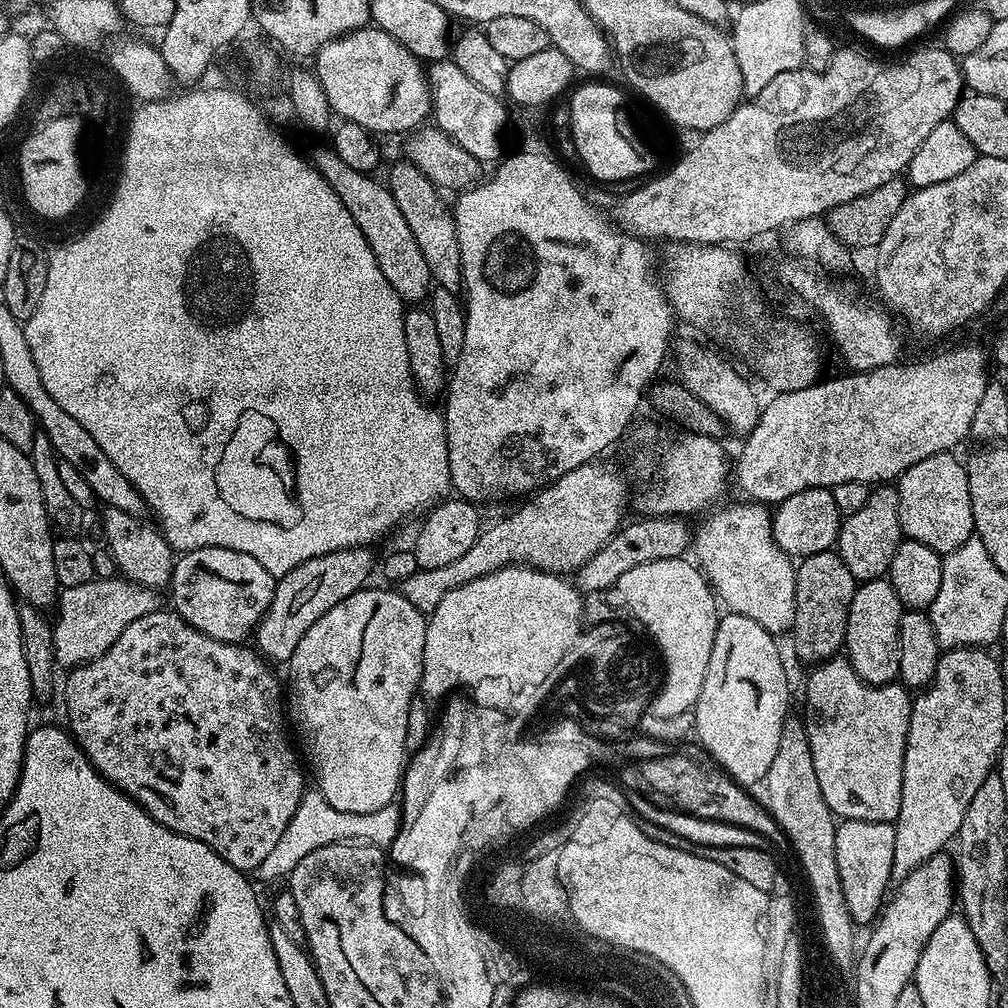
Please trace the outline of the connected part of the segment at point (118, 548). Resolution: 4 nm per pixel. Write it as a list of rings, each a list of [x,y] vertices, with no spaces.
[[[105,507],[104,540],[106,549],[113,556],[119,575],[134,584],[147,588],[163,589],[172,579],[174,549],[168,545],[163,532],[155,523],[147,524],[147,519],[126,514],[126,510],[114,510]]]

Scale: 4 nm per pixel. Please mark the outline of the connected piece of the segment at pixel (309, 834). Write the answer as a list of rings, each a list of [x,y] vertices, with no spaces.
[[[317,788],[305,789],[298,802],[298,810],[294,810],[294,818],[290,818],[290,826],[286,826],[282,838],[278,838],[278,846],[266,854],[266,859],[260,862],[252,873],[255,883],[283,881],[291,876],[294,866],[306,858],[306,854],[321,849],[322,846],[341,843],[365,843],[375,848],[389,849],[397,836],[402,821],[401,805],[393,802],[381,810],[371,811],[369,814],[347,813],[335,810],[326,801],[325,796]]]

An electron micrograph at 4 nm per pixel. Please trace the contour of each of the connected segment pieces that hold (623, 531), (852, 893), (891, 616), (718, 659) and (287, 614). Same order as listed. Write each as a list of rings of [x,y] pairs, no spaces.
[[[644,516],[636,519],[640,520],[633,524],[625,523],[618,529],[610,542],[606,542],[606,546],[602,546],[602,550],[598,550],[598,554],[594,554],[594,558],[590,558],[590,562],[586,562],[580,567],[580,571],[575,573],[575,583],[585,593],[607,593],[608,589],[614,586],[614,582],[618,582],[622,574],[626,574],[626,570],[634,570],[634,566],[642,566],[646,562],[675,560],[683,557],[687,548],[689,551],[690,528],[688,532],[687,519],[678,516]]]
[[[840,820],[837,823],[834,854],[838,864],[838,878],[849,914],[857,925],[871,925],[880,916],[882,905],[889,895],[888,884],[893,883],[895,829],[895,823],[886,822]]]
[[[886,578],[865,580],[857,583],[854,598],[850,598],[850,614],[846,622],[846,659],[852,664],[852,669],[867,684],[890,684],[900,674],[900,651],[898,650],[898,622],[902,605],[898,594],[894,594],[894,586]]]
[[[725,611],[716,621],[714,650],[710,650],[710,662],[706,666],[706,678],[702,678],[702,694],[698,694],[695,706],[695,739],[713,756],[715,763],[723,768],[737,784],[759,785],[774,762],[778,742],[782,742],[784,719],[790,715],[788,708],[788,672],[780,657],[777,637],[762,630],[758,622],[746,618],[746,614]]]
[[[368,546],[334,550],[330,554],[310,558],[279,577],[268,612],[256,625],[254,633],[254,641],[256,640],[257,644],[255,647],[260,655],[272,662],[288,661],[294,654],[298,642],[302,642],[302,634],[306,634],[306,630],[310,630],[310,626],[314,626],[314,622],[318,622],[318,618],[326,614],[326,610],[338,606],[338,602],[342,602],[359,588],[365,587],[367,580],[364,579],[374,572],[372,550]]]

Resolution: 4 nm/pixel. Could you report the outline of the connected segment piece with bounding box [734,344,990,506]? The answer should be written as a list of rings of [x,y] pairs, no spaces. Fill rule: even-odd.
[[[960,344],[957,348],[952,348],[949,352],[944,352],[941,356],[932,356],[929,360],[920,360],[917,364],[904,364],[905,362],[897,362],[894,364],[887,364],[886,366],[878,366],[877,368],[872,368],[868,372],[858,372],[853,371],[852,376],[836,376],[833,380],[827,380],[827,378],[821,379],[819,382],[815,384],[811,384],[810,386],[806,386],[806,390],[794,390],[793,392],[781,392],[779,394],[773,395],[771,398],[772,401],[765,403],[763,405],[760,420],[752,427],[752,431],[747,433],[746,439],[748,440],[744,444],[744,449],[740,452],[740,461],[735,461],[734,464],[734,484],[737,484],[738,487],[741,488],[742,491],[745,492],[747,499],[749,501],[755,502],[757,504],[763,504],[765,506],[775,506],[780,504],[786,498],[790,498],[794,494],[798,494],[802,490],[810,490],[811,488],[826,488],[831,489],[836,484],[841,484],[842,482],[862,482],[863,484],[867,484],[869,486],[875,485],[877,482],[892,482],[895,481],[899,476],[901,476],[907,468],[910,466],[914,466],[918,462],[922,462],[922,458],[930,458],[934,454],[938,454],[939,452],[952,452],[955,449],[955,444],[959,442],[963,436],[967,437],[972,430],[972,423],[974,422],[974,410],[978,406],[978,401],[982,398],[982,390],[986,390],[986,386],[990,382],[990,376],[988,376],[988,360],[990,364],[990,356],[987,351],[984,352],[979,348],[976,344]]]

